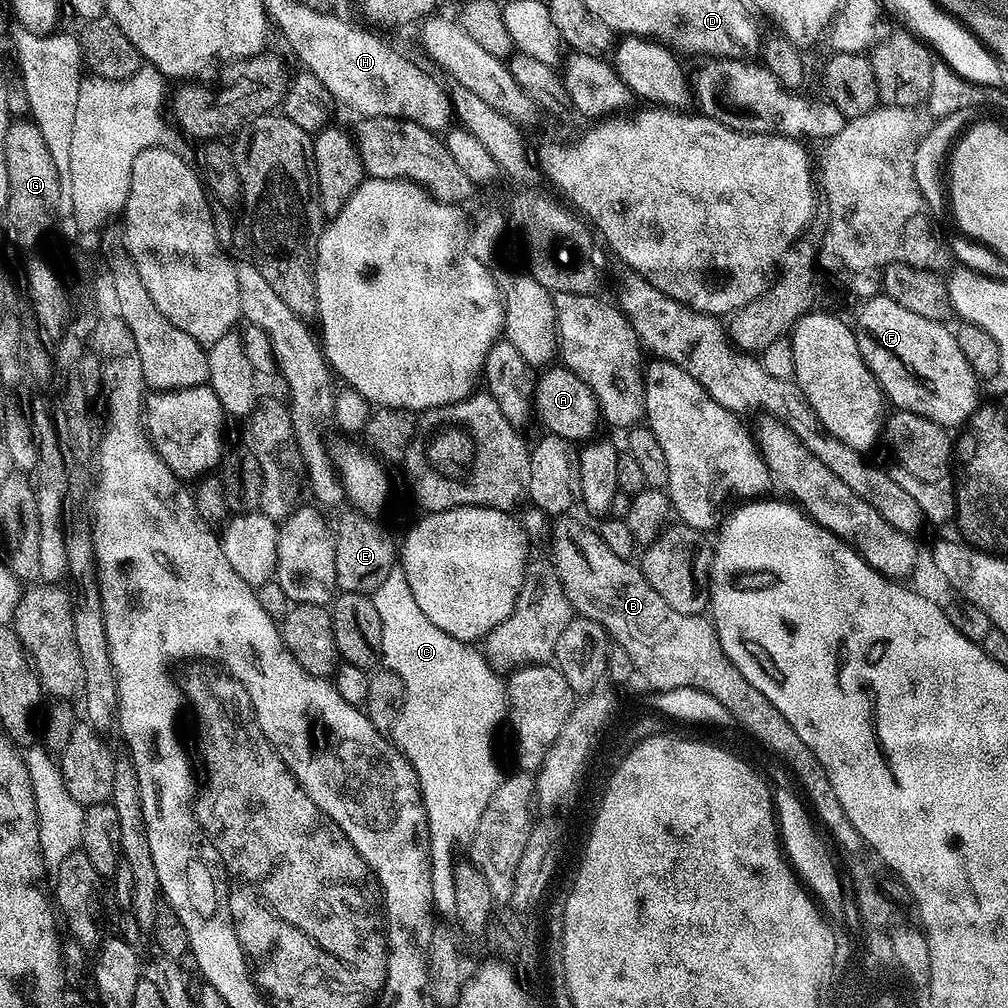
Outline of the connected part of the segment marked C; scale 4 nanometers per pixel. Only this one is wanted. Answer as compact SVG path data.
M392 568L390 574L386 574L382 586L371 593L371 598L374 610L378 610L378 618L382 618L380 656L383 667L396 672L398 678L402 678L404 687L404 705L400 707L398 718L390 729L390 739L414 766L420 797L424 799L432 859L432 907L437 917L452 918L456 914L452 852L458 840L471 841L478 826L478 818L482 818L482 810L486 810L486 802L490 802L494 790L498 790L500 785L502 771L496 765L492 739L508 715L508 689L496 669L489 666L479 647L446 634L446 630L438 630L438 626L434 626L434 622L422 614L418 602L414 602L414 594L410 594L410 582L406 582L403 568Z

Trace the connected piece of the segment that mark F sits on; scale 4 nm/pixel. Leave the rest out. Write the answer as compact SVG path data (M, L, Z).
M872 294L865 300L854 319L856 341L887 403L896 410L922 414L949 430L967 424L982 403L981 381L958 350L955 331L947 323L913 314L889 296Z

